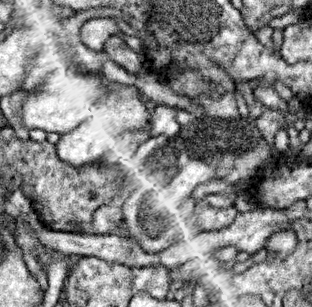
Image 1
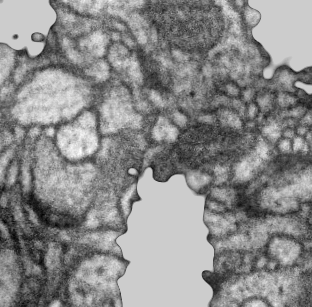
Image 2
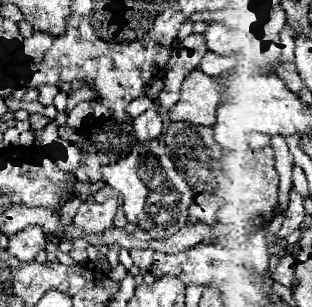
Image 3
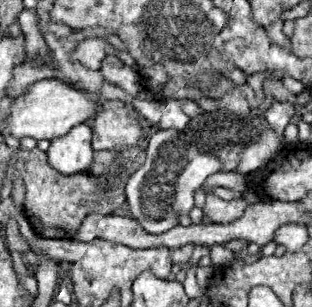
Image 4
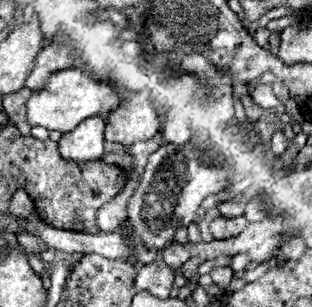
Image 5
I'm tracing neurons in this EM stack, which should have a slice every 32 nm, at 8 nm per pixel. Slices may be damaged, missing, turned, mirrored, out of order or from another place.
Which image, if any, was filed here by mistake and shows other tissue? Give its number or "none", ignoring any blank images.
none

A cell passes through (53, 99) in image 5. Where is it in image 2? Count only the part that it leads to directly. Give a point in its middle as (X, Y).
(53, 96)

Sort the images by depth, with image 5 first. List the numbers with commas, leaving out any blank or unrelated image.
5, 1, 4, 2, 3

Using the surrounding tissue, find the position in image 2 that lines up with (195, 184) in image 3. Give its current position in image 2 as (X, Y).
(117, 192)

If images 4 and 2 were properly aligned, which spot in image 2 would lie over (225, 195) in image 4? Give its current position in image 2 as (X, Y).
(218, 208)

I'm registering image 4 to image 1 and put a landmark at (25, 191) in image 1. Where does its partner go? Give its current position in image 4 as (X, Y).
(15, 198)

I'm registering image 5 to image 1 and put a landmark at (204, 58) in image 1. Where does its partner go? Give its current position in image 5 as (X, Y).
(201, 61)

